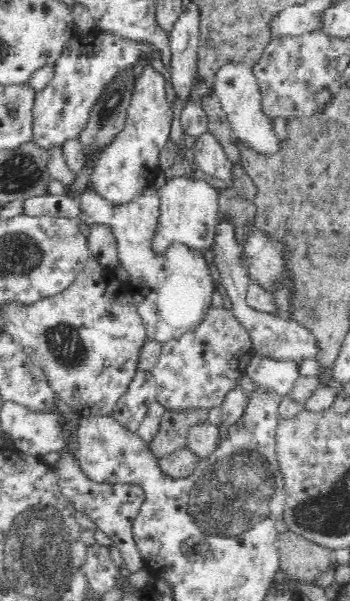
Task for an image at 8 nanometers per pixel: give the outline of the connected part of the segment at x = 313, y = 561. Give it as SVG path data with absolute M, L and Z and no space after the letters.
M288 530L284 533L278 533L278 541L274 543L275 547L278 548L279 555L279 567L285 571L285 573L290 574L294 580L298 578L298 580L304 582L313 582L318 576L324 573L331 561L334 559L334 551L330 548L322 547L313 541L308 539L304 539L301 535L294 533L292 530Z

